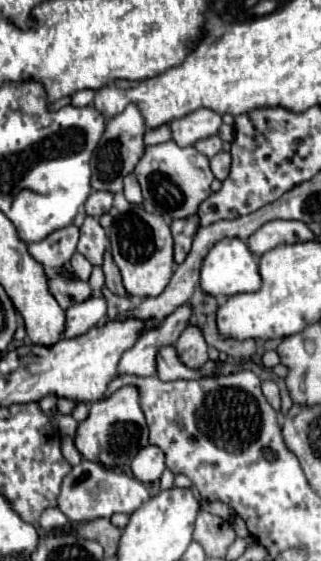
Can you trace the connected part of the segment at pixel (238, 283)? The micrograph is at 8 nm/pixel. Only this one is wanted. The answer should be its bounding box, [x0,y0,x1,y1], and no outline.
[200,238,260,296]

